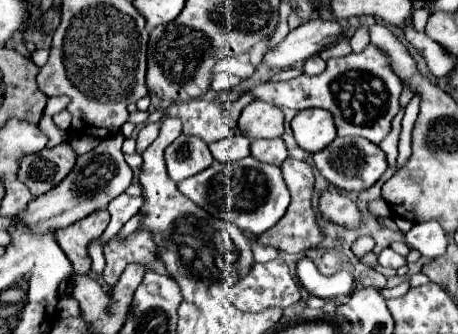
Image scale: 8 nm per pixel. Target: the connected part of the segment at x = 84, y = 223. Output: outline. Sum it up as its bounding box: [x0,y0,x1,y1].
[57,210,109,274]

